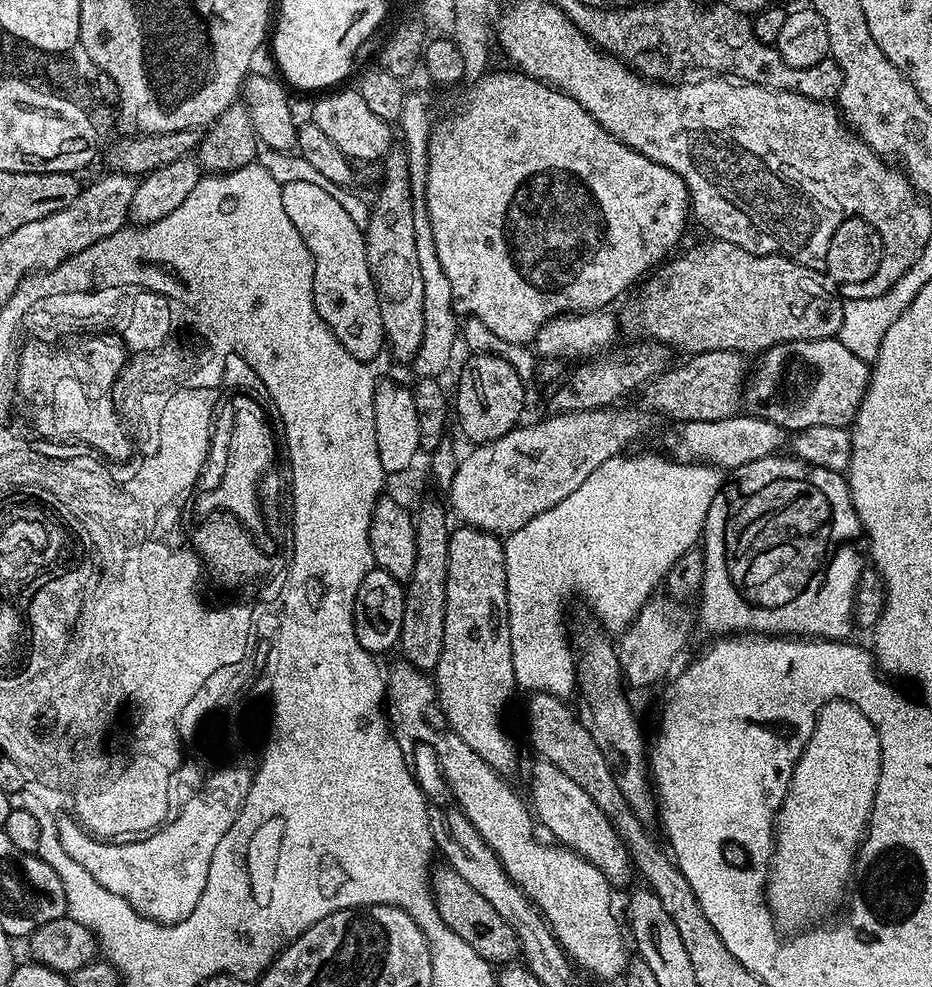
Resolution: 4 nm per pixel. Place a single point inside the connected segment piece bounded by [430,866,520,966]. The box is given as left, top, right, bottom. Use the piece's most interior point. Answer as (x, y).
(469, 914)

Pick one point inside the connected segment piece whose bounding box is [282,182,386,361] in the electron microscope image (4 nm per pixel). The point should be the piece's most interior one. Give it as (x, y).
(345, 296)

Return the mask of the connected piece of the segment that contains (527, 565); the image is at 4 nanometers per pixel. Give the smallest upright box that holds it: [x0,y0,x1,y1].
[503,455,722,698]

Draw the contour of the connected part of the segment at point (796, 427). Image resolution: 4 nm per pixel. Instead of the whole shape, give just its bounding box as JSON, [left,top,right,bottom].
[742,338,870,434]

